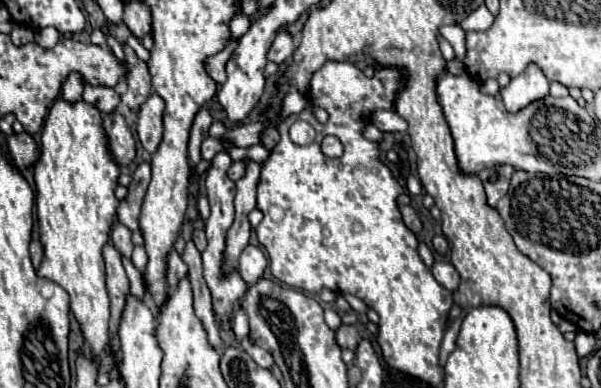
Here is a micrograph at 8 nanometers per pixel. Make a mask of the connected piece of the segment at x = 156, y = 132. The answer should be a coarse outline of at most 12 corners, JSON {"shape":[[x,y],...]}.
{"shape":[[149,95],[139,109],[137,135],[155,153],[163,139],[163,99]]}

